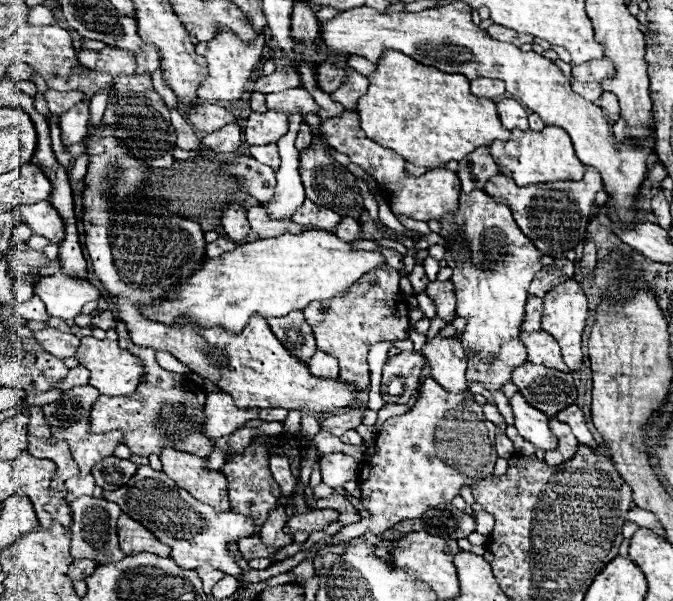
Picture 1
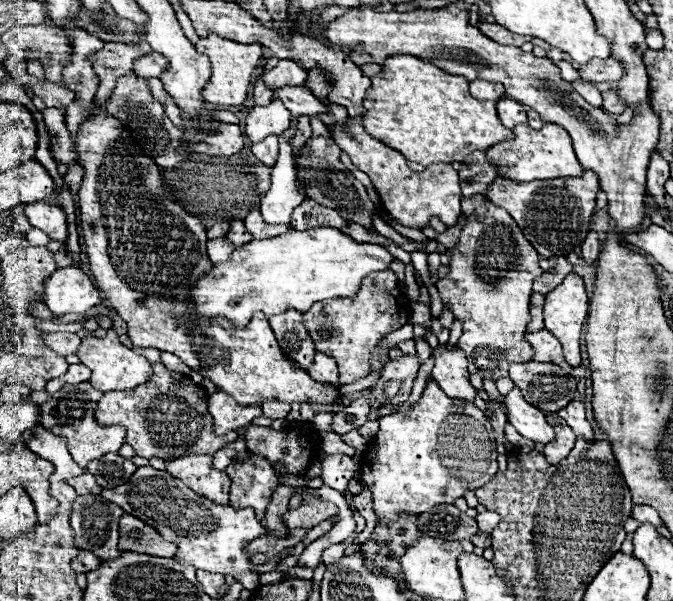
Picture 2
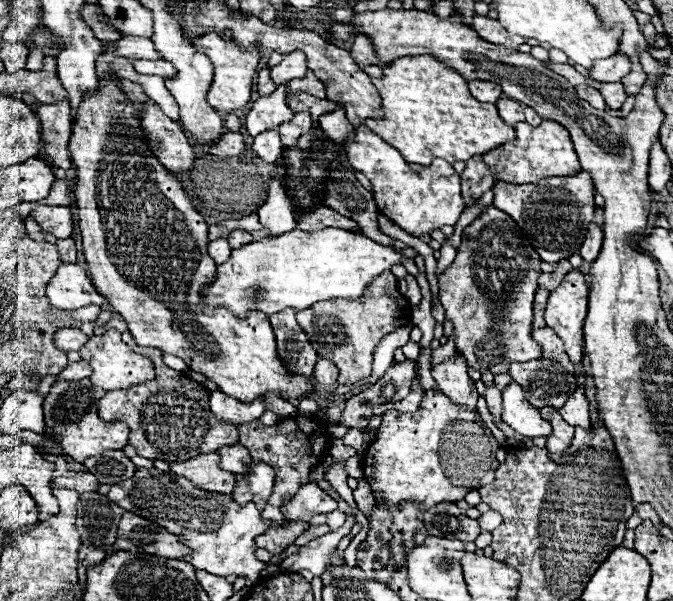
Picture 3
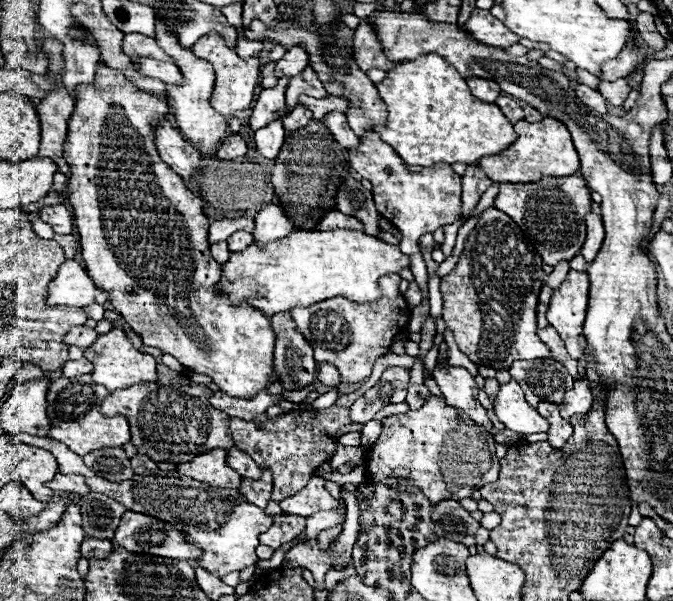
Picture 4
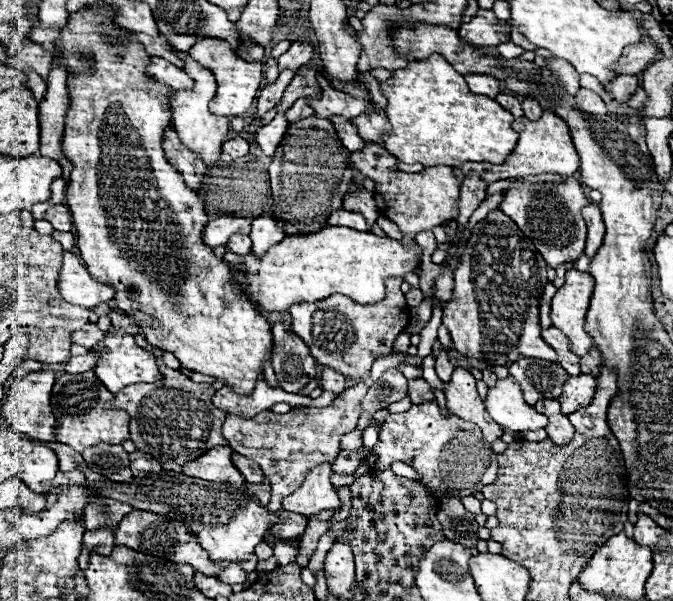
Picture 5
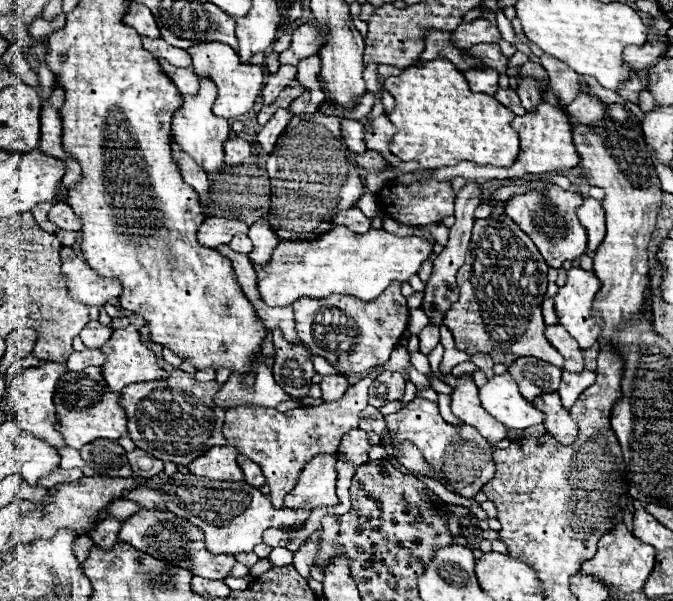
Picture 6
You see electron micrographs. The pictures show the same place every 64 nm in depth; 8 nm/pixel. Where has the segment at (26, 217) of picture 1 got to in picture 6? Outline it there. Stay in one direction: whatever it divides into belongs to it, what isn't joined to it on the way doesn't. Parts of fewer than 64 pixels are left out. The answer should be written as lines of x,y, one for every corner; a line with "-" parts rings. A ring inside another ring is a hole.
62,202
52,206
52,210
48,212
48,220
54,222
60,230
72,230
72,232
80,230
80,220
74,216
72,208

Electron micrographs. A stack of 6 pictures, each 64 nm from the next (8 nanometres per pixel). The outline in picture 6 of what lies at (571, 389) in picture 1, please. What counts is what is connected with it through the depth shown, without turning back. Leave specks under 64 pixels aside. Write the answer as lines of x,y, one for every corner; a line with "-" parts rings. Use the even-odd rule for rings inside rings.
532,356
514,360
510,364
508,372
514,376
514,380
520,386
522,396
528,402
534,402
534,398
542,396
544,392
558,392
558,386
562,380
560,368
556,368
544,360
532,358

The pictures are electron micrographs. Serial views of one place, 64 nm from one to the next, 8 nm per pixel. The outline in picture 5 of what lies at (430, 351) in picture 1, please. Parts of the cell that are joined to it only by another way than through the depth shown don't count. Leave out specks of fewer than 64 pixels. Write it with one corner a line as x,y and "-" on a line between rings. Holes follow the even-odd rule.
454,368
450,382
444,382
444,394
448,410
462,420
478,424
488,442
494,442
502,436
502,428
488,416
484,402
476,392
476,380
466,368

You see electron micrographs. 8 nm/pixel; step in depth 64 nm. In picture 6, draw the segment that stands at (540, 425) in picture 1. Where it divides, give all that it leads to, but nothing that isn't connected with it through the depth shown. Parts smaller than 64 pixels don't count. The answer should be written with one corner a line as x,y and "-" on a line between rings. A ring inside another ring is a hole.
506,372
502,376
490,378
480,388
480,400
482,406
496,416
506,428
514,430
526,430
538,424
544,424
544,414
534,408
534,404
526,402
520,396
518,384
514,378

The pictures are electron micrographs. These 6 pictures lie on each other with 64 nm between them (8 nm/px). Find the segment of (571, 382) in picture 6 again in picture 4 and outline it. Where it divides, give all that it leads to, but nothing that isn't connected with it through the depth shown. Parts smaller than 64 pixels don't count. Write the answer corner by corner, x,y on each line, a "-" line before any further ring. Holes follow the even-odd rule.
576,380
574,388
566,392
564,402
560,404
560,414
564,420
570,420
572,416
588,414
588,408
592,408
592,390
588,380

